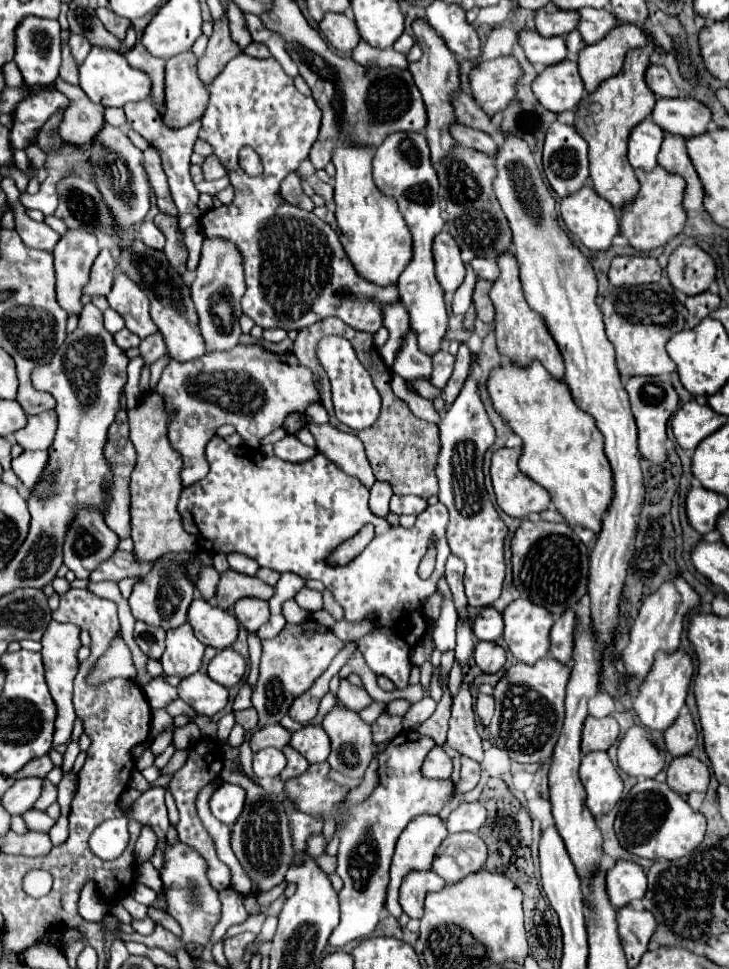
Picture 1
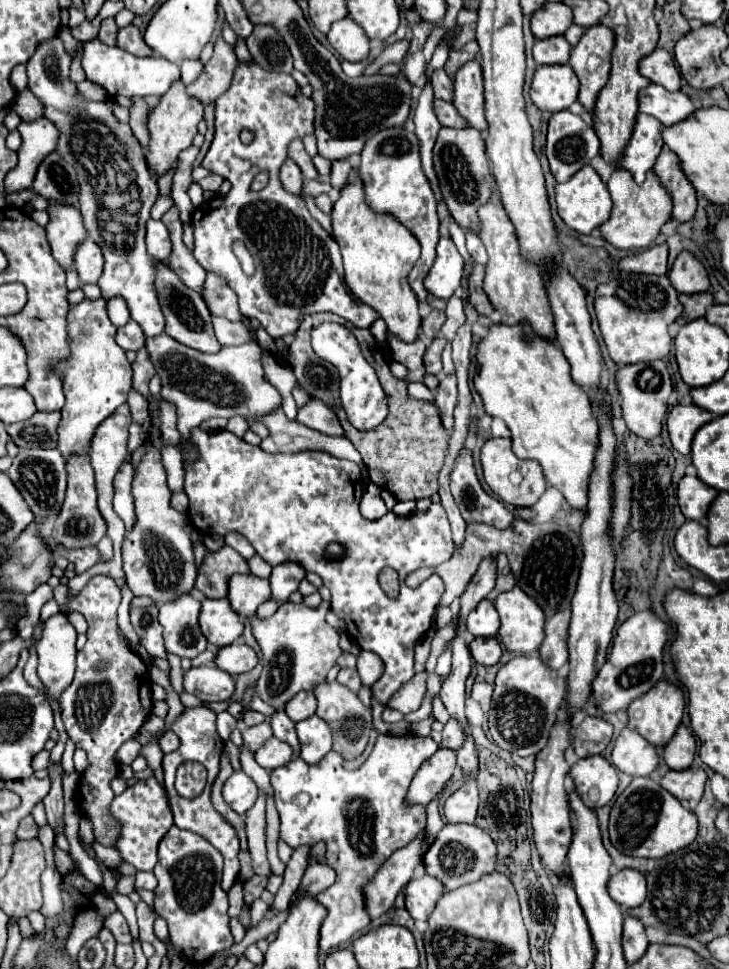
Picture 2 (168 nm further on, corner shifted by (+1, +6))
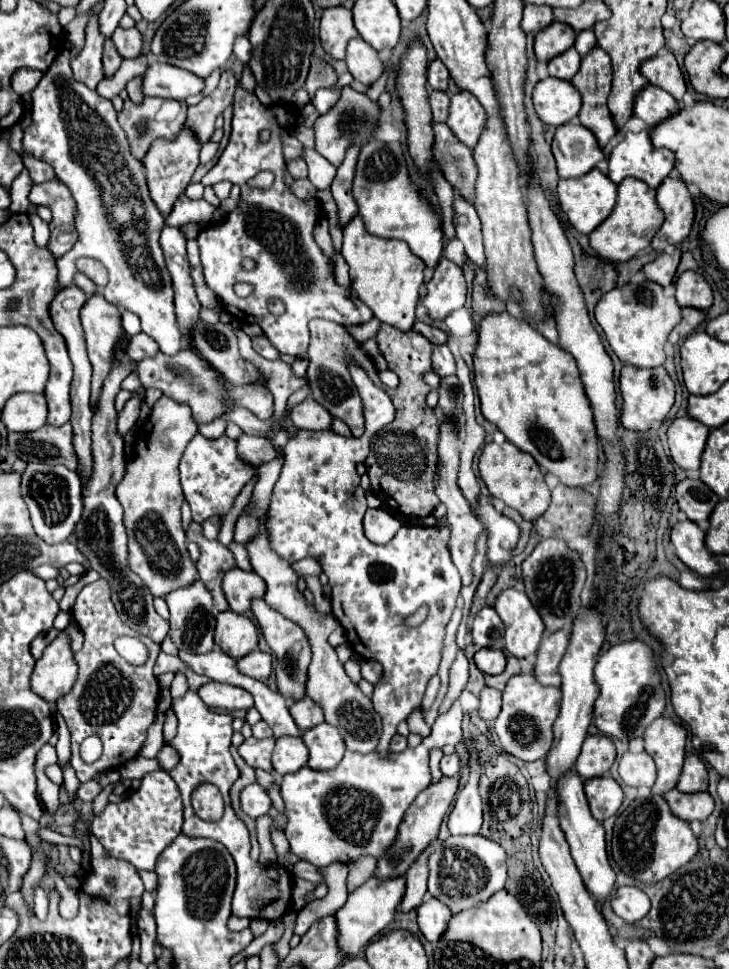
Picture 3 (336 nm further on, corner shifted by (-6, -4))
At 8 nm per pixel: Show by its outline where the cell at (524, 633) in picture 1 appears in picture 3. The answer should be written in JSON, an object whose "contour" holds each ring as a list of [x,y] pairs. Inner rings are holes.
{"contour":[[[503,590],[497,596],[495,610],[505,624],[505,648],[515,658],[527,658],[537,652],[545,626],[523,590]]]}

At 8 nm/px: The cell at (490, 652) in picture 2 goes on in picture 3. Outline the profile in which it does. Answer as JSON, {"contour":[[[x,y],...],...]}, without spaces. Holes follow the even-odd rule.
{"contour":[[[481,648],[475,654],[475,664],[485,674],[501,674],[505,670],[505,652],[497,648]]]}

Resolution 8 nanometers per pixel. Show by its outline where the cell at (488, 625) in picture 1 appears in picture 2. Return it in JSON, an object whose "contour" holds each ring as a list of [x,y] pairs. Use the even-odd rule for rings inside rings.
{"contour":[[[482,600],[466,618],[466,628],[470,634],[474,636],[496,636],[498,628],[500,628],[500,618],[498,612],[494,608],[494,604],[490,600]]]}

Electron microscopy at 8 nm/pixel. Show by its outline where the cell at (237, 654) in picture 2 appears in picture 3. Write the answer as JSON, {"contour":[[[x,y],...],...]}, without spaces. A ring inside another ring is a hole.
{"contour":[[[255,648],[253,652],[249,652],[247,656],[237,660],[237,668],[241,668],[241,672],[245,672],[245,676],[251,676],[261,682],[267,682],[269,674],[271,674],[271,664],[273,664],[273,658],[265,652],[261,652],[259,648]]]}

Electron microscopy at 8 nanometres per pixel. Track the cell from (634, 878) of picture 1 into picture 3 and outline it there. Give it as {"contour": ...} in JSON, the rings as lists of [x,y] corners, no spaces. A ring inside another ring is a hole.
{"contour":[[[621,886],[621,888],[617,888],[615,896],[611,898],[611,908],[625,922],[633,924],[633,922],[641,920],[649,912],[651,902],[649,902],[649,896],[641,888]]]}

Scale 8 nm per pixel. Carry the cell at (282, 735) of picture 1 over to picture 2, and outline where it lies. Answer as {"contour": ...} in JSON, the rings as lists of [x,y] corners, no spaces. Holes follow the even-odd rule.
{"contour":[[[262,722],[252,728],[242,728],[242,742],[244,748],[250,748],[250,752],[256,752],[268,738],[272,738],[272,728],[268,722]]]}

